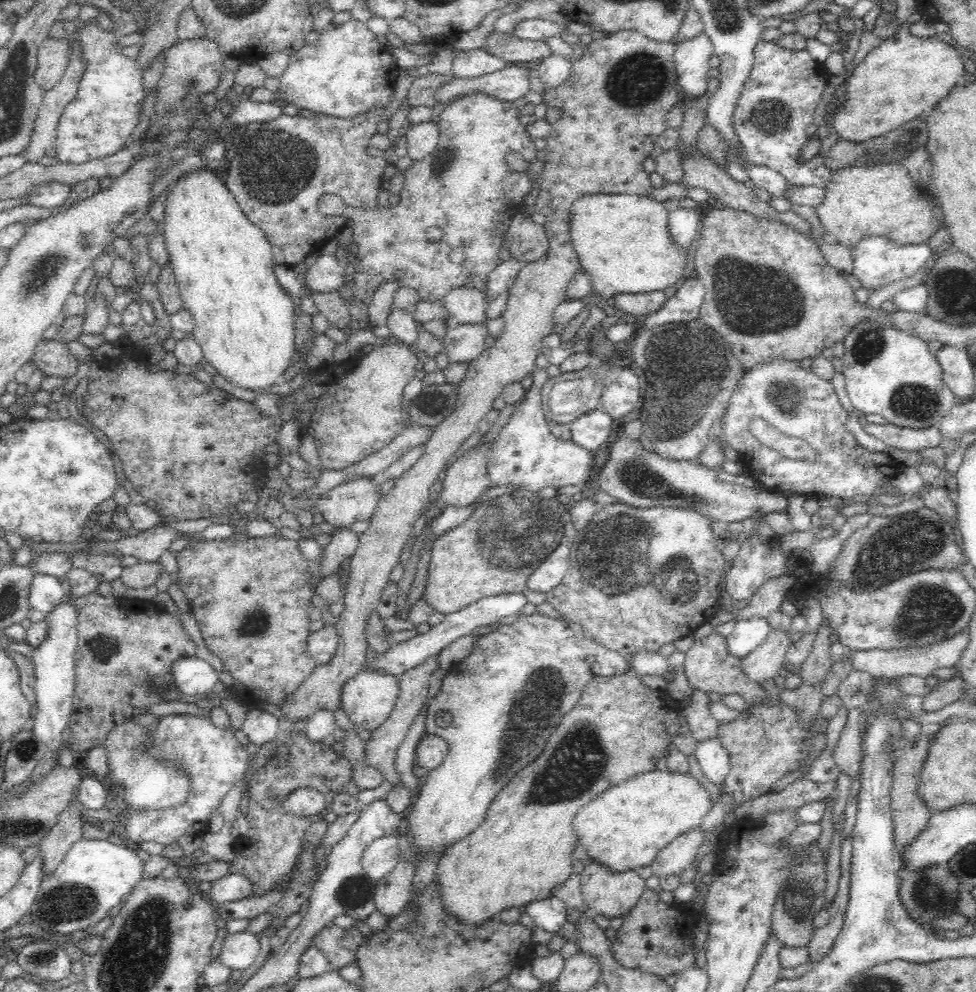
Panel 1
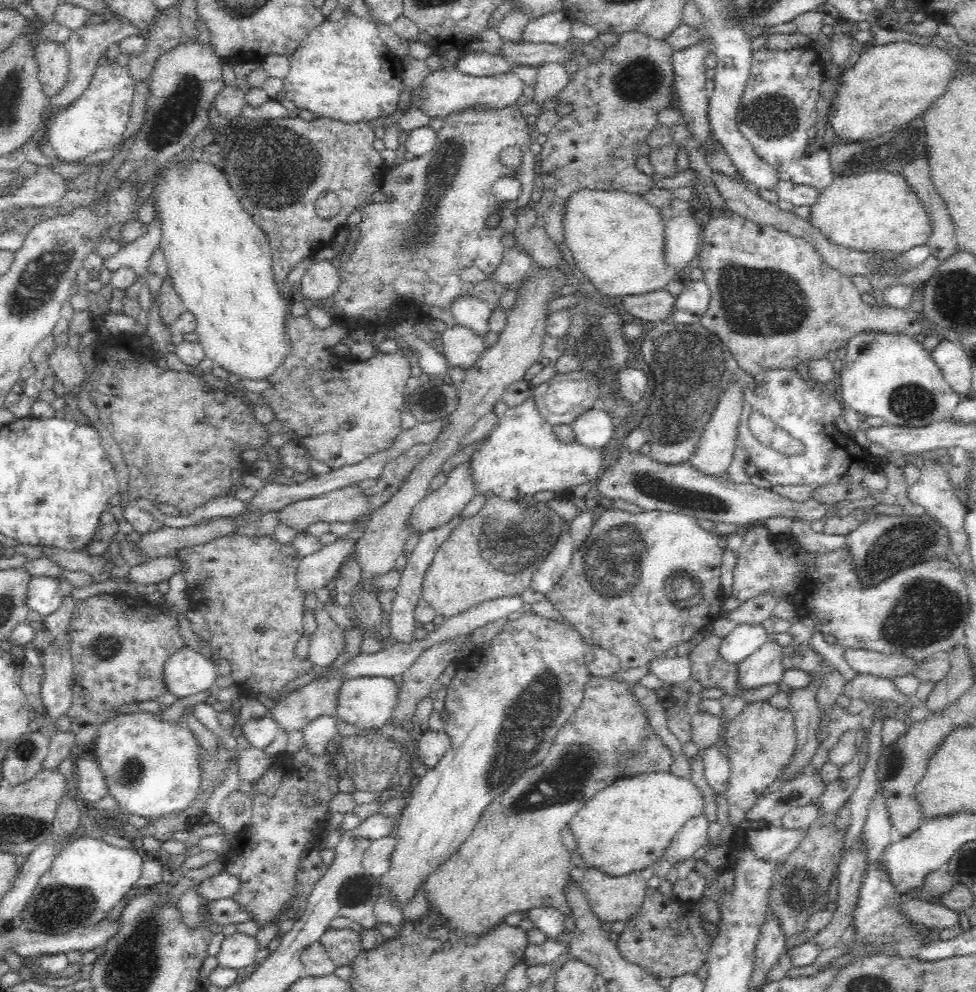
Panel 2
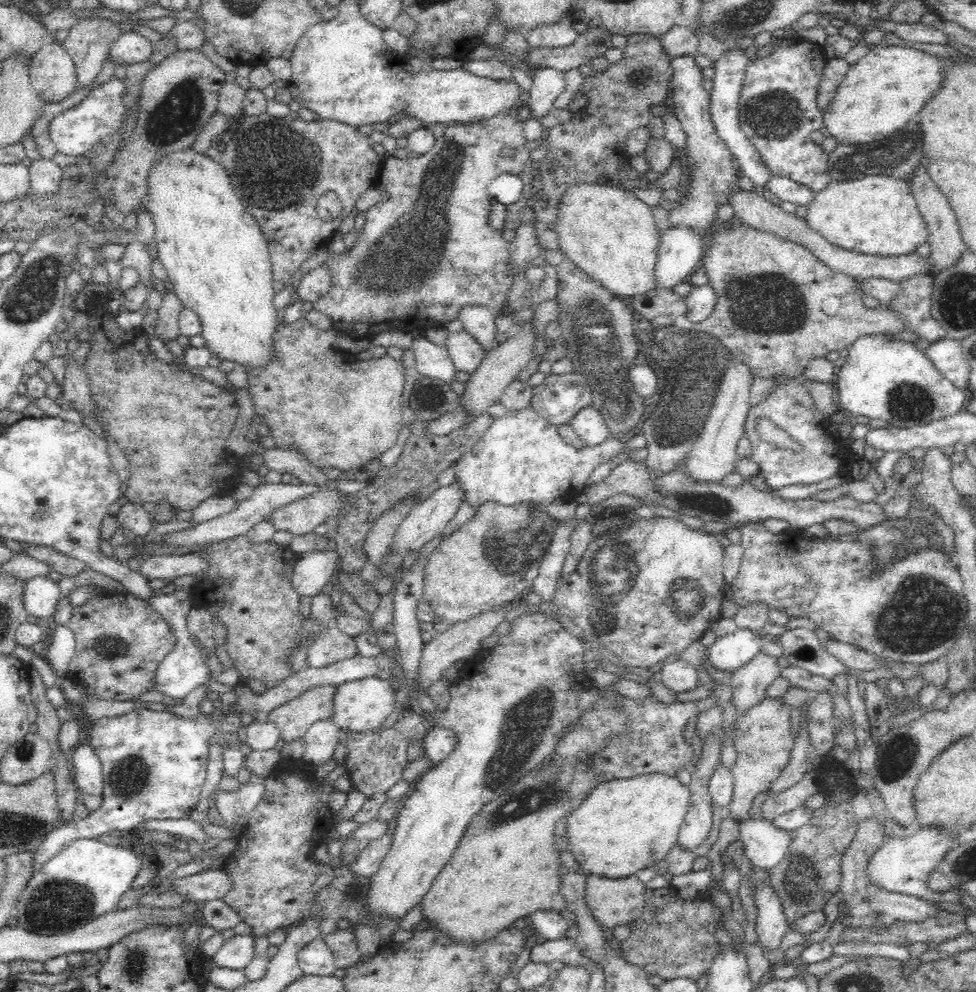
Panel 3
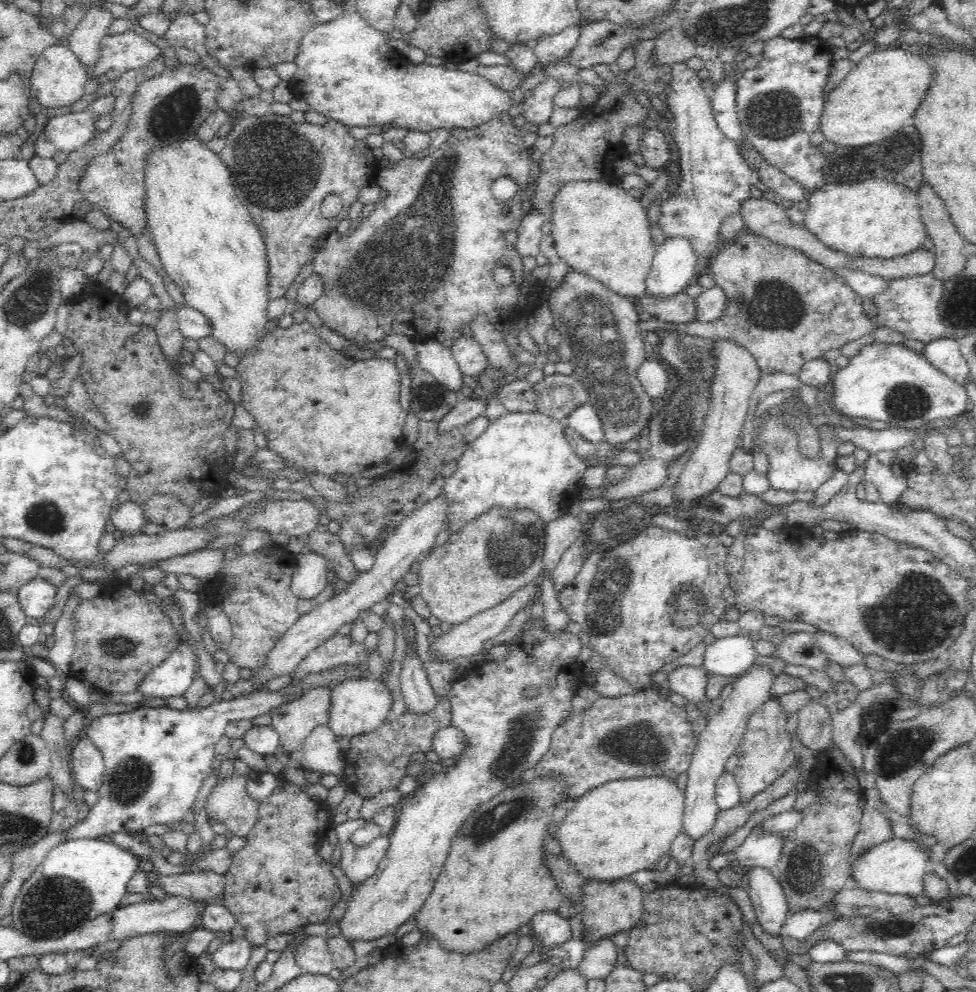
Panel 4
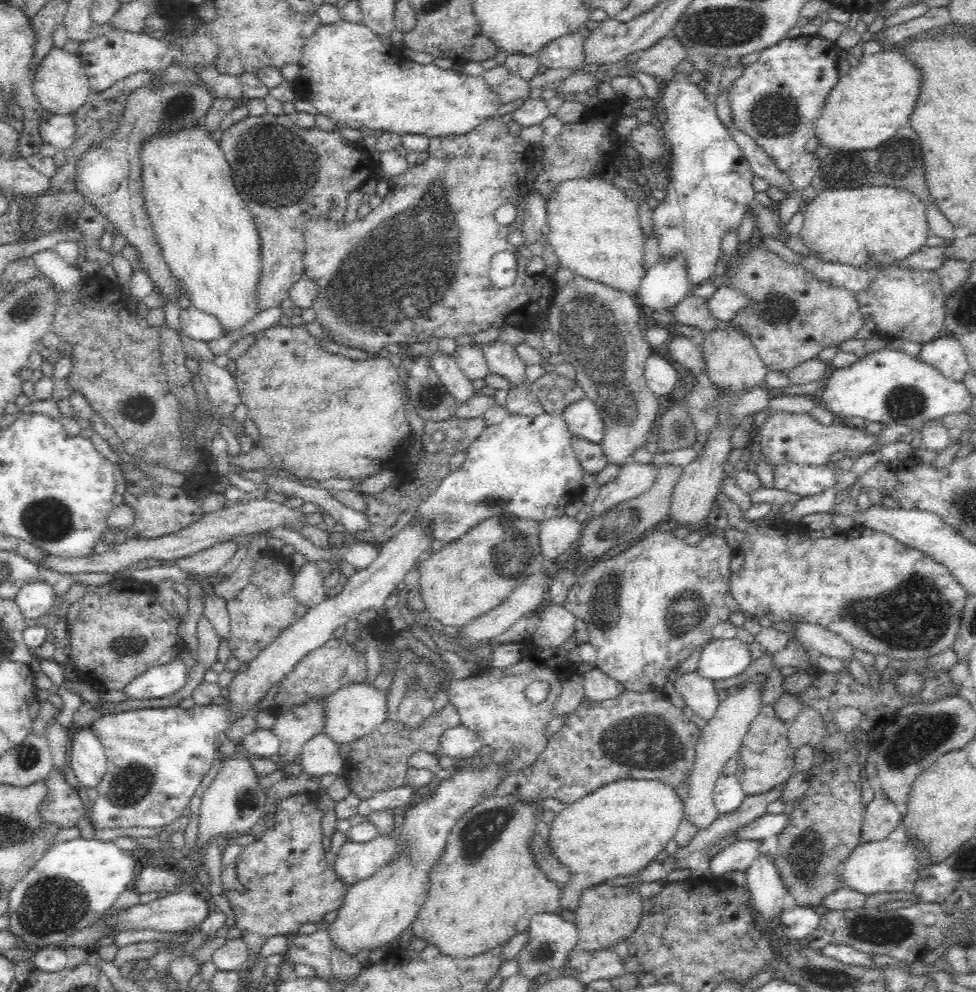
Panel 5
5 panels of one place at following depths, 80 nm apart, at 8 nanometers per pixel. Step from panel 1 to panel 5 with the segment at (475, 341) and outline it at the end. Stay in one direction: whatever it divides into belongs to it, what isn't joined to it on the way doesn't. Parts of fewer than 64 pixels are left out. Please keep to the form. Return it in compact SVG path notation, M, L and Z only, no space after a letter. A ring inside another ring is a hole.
M468 339L459 340L456 351L451 356L469 379L476 380L492 374L481 346L473 344Z

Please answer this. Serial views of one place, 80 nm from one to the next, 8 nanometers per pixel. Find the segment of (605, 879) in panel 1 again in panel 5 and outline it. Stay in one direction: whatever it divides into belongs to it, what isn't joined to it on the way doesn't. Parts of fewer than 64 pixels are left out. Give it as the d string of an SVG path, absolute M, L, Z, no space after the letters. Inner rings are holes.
M604 882L583 889L574 913L574 923L578 929L578 950L600 950L626 940L638 928L643 913L643 899L639 890L633 886L616 886Z

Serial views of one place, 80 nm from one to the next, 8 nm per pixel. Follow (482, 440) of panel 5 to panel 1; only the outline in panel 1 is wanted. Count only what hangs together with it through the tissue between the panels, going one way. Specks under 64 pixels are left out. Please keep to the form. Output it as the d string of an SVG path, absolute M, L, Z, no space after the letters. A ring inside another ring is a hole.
M547 368L535 369L531 374L532 386L524 401L510 416L498 433L487 462L487 475L493 486L516 484L530 492L539 492L545 486L582 485L591 476L593 452L584 450L571 438L560 440L547 426L542 409L541 388L547 382Z

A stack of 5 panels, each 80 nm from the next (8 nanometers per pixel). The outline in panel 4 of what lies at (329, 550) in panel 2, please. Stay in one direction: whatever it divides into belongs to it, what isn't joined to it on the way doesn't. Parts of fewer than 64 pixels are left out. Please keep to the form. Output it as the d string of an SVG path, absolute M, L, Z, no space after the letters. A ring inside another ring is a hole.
M311 550L296 555L291 580L292 592L298 598L306 600L318 596L327 586L326 577L330 568L330 562L326 557L314 553Z

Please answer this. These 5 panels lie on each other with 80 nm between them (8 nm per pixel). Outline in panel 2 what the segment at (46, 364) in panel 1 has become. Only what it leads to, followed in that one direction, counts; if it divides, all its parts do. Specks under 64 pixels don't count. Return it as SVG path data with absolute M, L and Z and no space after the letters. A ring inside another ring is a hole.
M56 347L48 356L48 372L53 374L56 380L62 382L65 390L78 394L84 380L84 367L80 362L79 355L74 348Z

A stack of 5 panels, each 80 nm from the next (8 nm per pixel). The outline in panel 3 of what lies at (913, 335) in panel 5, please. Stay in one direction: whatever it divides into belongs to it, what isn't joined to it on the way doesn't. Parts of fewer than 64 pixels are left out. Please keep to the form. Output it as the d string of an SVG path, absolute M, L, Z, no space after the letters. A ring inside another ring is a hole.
M918 276L900 282L900 296L889 304L892 311L904 315L908 331L915 332L920 339L934 342L946 338L946 330L931 318L931 292L934 280L932 276Z

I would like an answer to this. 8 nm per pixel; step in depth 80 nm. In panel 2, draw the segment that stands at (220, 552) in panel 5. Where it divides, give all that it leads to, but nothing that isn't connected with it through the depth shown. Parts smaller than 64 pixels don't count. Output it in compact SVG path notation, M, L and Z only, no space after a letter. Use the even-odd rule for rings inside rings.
M174 555L152 558L128 567L128 582L136 584L158 584L168 581L174 572L184 572L184 564Z

